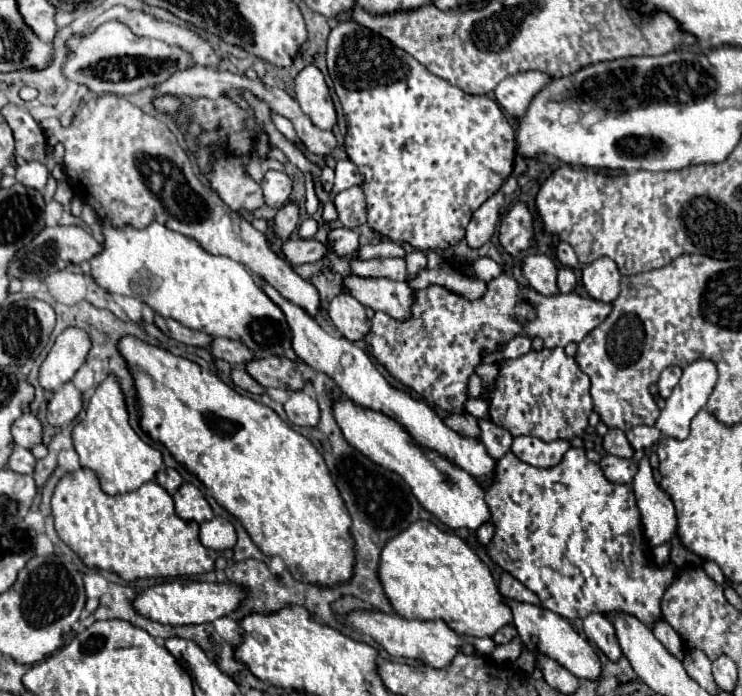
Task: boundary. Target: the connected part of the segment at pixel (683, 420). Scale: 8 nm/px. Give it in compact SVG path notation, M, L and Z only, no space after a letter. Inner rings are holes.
M696 359L692 361L688 367L684 367L682 371L682 377L680 377L680 383L674 387L672 395L666 399L666 405L664 409L660 411L660 417L656 421L656 427L666 435L666 437L674 437L674 439L686 439L688 433L690 433L690 421L692 417L704 409L714 385L716 385L716 379L718 379L718 371L716 371L716 365L710 361L710 359Z

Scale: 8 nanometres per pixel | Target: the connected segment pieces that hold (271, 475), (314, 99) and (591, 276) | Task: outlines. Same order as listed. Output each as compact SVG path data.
M126 335L118 341L118 351L120 355L124 357L126 365L128 365L128 371L134 379L134 389L136 389L136 397L138 397L138 407L140 407L140 427L144 433L150 435L152 441L156 443L162 443L170 453L172 457L186 465L188 471L192 471L202 483L206 489L210 489L212 497L216 499L216 503L220 507L224 507L232 517L236 517L242 527L248 531L250 539L254 541L254 545L268 557L274 557L278 555L286 567L290 569L290 573L294 575L294 579L298 581L304 581L304 583L316 583L316 585L336 585L336 581L344 581L344 577L348 577L348 573L352 573L352 535L350 535L350 525L352 525L352 519L348 517L348 511L344 509L344 501L340 501L340 493L336 493L336 485L332 485L332 479L330 479L330 473L328 473L328 467L324 465L324 459L320 457L320 453L316 451L316 447L300 433L296 433L288 423L284 423L270 407L250 399L250 397L244 397L240 393L236 393L232 387L228 387L220 377L216 377L214 373L210 373L208 369L202 369L200 365L196 365L194 361L188 361L184 357L178 357L178 355L172 355L170 351L162 349L162 347L156 347L156 345L150 345L134 335Z
M308 65L296 77L296 99L310 121L320 129L332 129L336 125L336 111L330 99L330 91L318 67Z
M600 257L584 267L582 283L592 299L612 303L620 293L618 265L610 257Z

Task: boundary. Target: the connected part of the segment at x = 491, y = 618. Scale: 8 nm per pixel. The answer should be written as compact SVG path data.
M414 521L408 529L386 541L380 553L378 579L394 613L404 619L442 619L460 637L492 637L500 627L512 623L512 611L502 601L498 585L480 557L458 535L440 531L430 521Z

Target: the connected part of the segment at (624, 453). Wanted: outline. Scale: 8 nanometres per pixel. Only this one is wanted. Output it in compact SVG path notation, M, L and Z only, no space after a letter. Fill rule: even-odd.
M608 429L608 433L604 435L602 445L610 455L624 457L624 459L632 459L634 457L634 449L630 447L624 431L620 431L620 429Z

